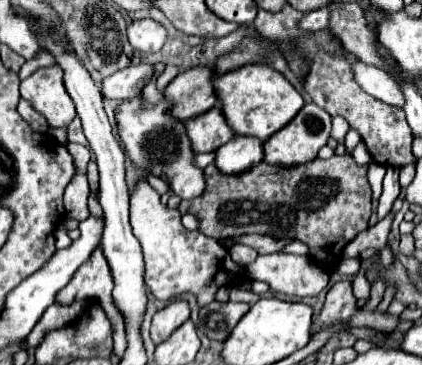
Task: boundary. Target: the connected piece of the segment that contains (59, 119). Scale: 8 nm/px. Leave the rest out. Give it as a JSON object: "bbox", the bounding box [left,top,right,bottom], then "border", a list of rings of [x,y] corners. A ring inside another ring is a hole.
{"bbox":[20,64,76,128],"border":[[[56,64],[36,70],[32,76],[20,82],[20,96],[32,102],[34,110],[46,116],[52,128],[66,128],[76,116],[74,102],[64,88],[62,76],[64,72]]]}

